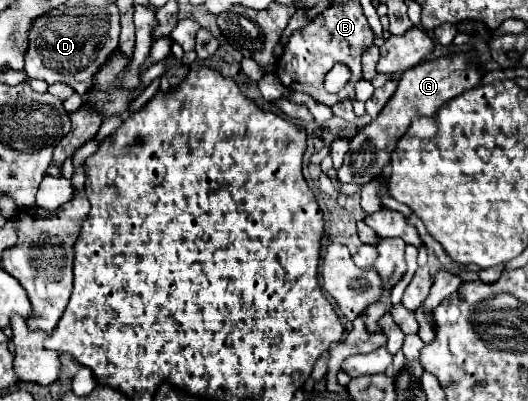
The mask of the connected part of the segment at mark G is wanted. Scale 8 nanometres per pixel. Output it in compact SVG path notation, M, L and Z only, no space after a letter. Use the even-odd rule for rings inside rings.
M449 55L439 57L433 61L425 61L409 71L405 71L399 79L399 87L395 95L387 101L387 105L381 109L381 113L363 129L355 133L349 141L349 151L345 153L345 161L341 169L337 169L337 179L341 183L359 183L365 185L371 179L375 179L383 167L389 163L391 151L395 149L395 143L403 137L403 133L409 129L411 119L415 115L433 117L437 115L439 107L445 105L449 99L463 95L465 91L473 89L481 81L481 69L469 63L465 55Z

